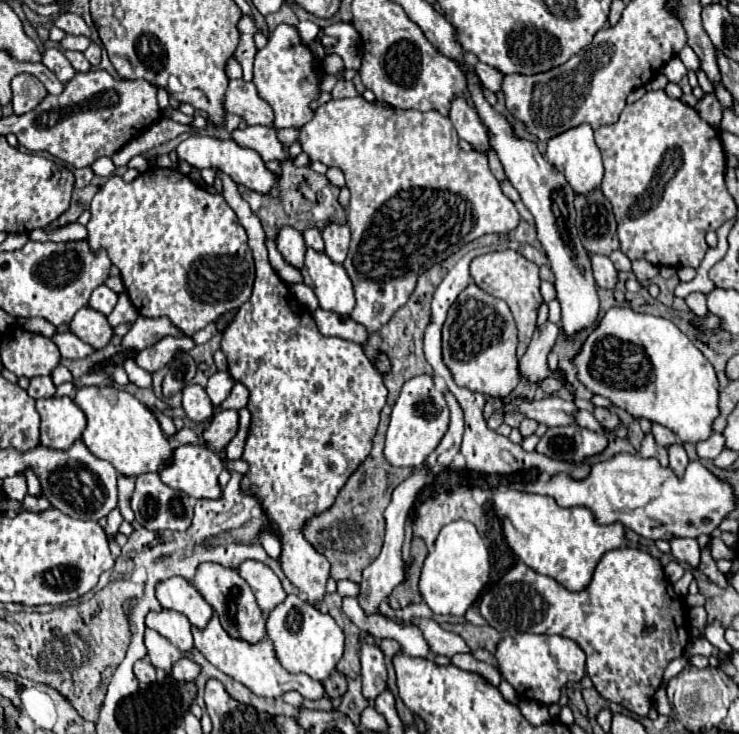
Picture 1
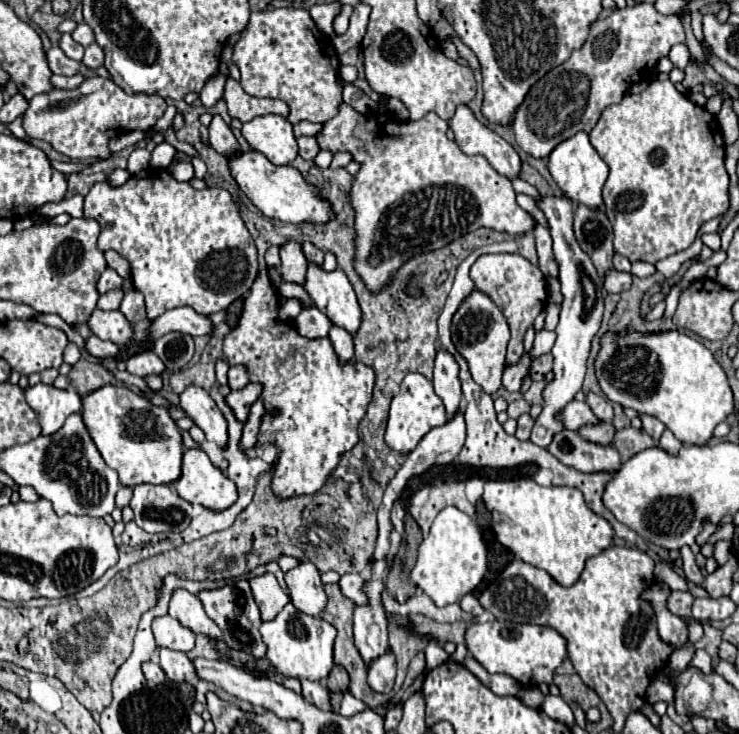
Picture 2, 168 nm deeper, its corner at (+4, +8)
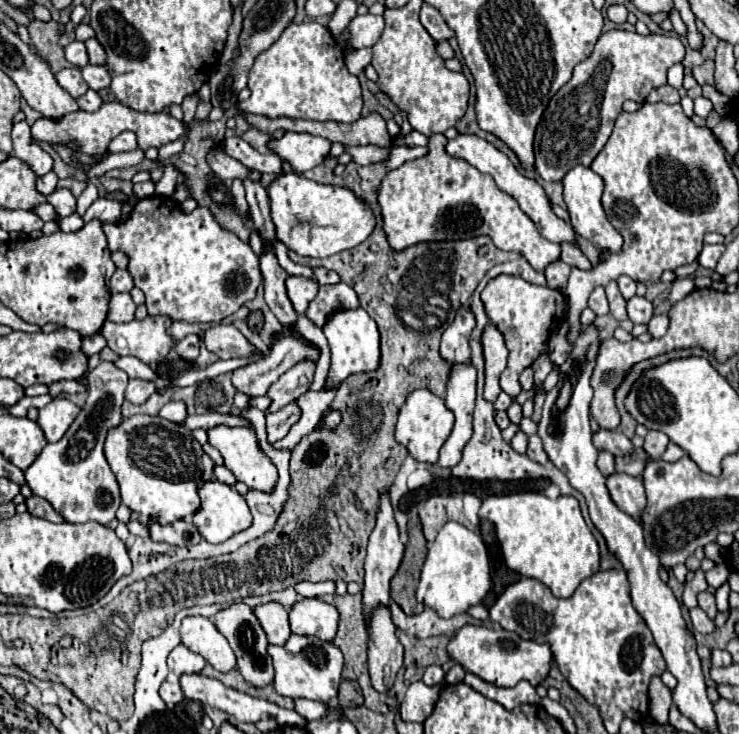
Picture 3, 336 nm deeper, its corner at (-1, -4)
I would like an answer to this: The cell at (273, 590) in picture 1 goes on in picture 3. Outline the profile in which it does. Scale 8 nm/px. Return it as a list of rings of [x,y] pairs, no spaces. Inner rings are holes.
[[[270,602],[270,604],[260,604],[254,608],[254,616],[258,618],[260,626],[264,628],[268,642],[284,646],[288,636],[290,636],[290,626],[288,626],[288,612],[280,608],[280,604]]]

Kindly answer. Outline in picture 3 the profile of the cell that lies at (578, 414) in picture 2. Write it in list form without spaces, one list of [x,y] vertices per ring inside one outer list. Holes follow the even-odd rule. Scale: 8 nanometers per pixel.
[[[600,430],[598,434],[594,434],[594,444],[598,450],[608,450],[614,456],[630,456],[636,452],[630,438],[626,438],[618,430]]]

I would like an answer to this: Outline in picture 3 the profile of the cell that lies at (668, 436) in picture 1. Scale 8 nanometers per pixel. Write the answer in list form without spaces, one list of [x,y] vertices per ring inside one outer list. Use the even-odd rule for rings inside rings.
[[[650,430],[646,434],[646,442],[644,442],[644,450],[654,458],[654,460],[660,460],[666,446],[668,446],[668,436],[662,434],[662,432],[656,432],[656,430]]]

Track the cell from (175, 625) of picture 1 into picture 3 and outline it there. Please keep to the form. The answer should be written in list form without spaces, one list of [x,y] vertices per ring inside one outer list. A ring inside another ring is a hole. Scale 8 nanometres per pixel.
[[[184,644],[176,646],[168,656],[168,668],[176,674],[200,674],[200,670],[206,666],[206,660],[202,656],[196,656],[194,652],[188,652]]]

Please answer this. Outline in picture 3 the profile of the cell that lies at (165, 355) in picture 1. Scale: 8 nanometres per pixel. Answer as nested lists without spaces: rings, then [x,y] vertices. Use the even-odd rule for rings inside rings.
[[[130,380],[126,388],[126,400],[132,404],[144,404],[156,392],[156,384],[146,380]]]

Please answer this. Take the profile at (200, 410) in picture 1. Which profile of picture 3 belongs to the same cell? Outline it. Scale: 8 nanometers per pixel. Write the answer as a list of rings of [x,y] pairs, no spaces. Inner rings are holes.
[[[216,426],[208,430],[208,440],[214,448],[220,450],[224,456],[226,468],[236,476],[236,480],[244,482],[248,488],[260,490],[260,492],[272,492],[278,482],[278,470],[274,462],[264,454],[264,450],[258,444],[256,432],[250,428],[230,428],[230,426]]]

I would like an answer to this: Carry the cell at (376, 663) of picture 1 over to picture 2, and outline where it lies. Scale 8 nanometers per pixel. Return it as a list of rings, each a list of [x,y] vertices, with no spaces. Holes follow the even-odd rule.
[[[373,562],[371,578],[365,582],[369,606],[355,608],[355,618],[353,618],[355,646],[357,646],[365,666],[371,666],[373,660],[383,656],[389,648],[387,616],[385,616],[385,608],[381,604],[381,590],[383,590],[385,574],[387,574],[387,562]]]

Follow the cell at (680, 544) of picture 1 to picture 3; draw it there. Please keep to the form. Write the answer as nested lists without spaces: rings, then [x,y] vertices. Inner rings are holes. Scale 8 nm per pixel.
[[[700,592],[700,596],[698,596],[698,606],[708,614],[708,618],[714,618],[716,616],[716,600],[714,600],[714,596],[710,594],[710,592]]]

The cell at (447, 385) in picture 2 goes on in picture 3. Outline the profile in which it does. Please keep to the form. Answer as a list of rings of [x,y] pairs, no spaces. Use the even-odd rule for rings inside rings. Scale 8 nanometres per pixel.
[[[460,306],[456,312],[454,322],[446,328],[440,344],[440,352],[444,360],[450,364],[456,364],[456,360],[468,360],[470,358],[470,332],[476,326],[476,318],[468,306]]]

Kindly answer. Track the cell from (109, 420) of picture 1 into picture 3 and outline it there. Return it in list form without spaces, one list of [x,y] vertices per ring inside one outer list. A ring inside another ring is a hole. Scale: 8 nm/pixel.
[[[130,416],[122,420],[122,424],[118,428],[112,428],[112,432],[108,434],[104,452],[120,484],[122,504],[126,504],[132,512],[138,512],[142,518],[156,518],[158,524],[172,524],[176,520],[194,516],[200,510],[200,486],[208,480],[214,480],[214,462],[202,450],[200,442],[192,436],[192,432],[160,416]]]

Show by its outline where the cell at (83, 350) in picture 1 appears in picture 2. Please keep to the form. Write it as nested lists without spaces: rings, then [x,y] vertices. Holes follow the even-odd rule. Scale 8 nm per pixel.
[[[95,334],[87,338],[87,342],[85,342],[85,350],[87,350],[91,356],[99,356],[99,358],[103,358],[103,356],[117,356],[117,354],[119,354],[117,344],[99,340]]]

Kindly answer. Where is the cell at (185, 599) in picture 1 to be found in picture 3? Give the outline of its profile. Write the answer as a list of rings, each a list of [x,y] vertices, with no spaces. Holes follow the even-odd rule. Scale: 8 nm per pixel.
[[[188,616],[182,620],[180,628],[182,644],[206,658],[218,672],[230,672],[236,668],[236,656],[228,646],[228,640],[218,632],[218,628],[202,616]]]

